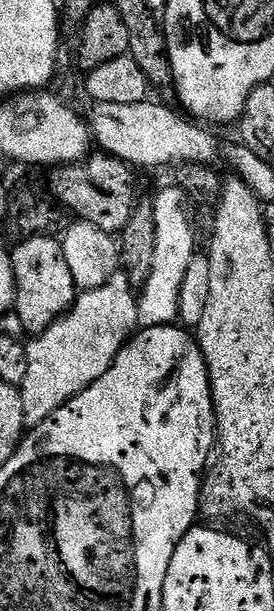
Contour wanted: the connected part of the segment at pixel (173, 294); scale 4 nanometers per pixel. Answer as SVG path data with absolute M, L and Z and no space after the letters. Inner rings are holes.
M169 186L160 191L158 196L152 200L155 224L154 255L147 282L141 287L137 299L139 325L143 328L173 324L179 319L179 292L184 276L186 276L186 270L196 256L196 250L194 250L196 236L186 210L187 200L184 192L175 186Z

